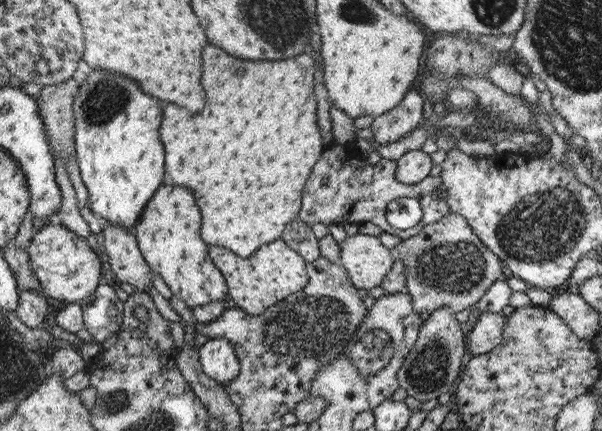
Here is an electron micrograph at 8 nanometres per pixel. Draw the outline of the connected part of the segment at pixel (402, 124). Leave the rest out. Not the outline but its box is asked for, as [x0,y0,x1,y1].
[370,90,423,145]

